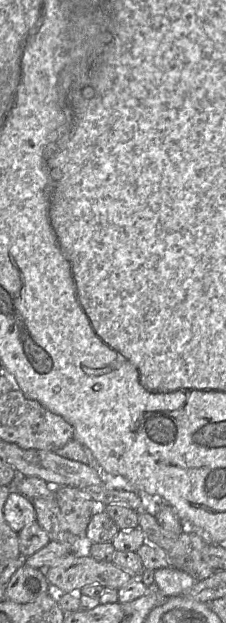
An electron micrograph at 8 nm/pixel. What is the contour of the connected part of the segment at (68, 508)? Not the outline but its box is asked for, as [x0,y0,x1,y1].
[54,486,92,535]

